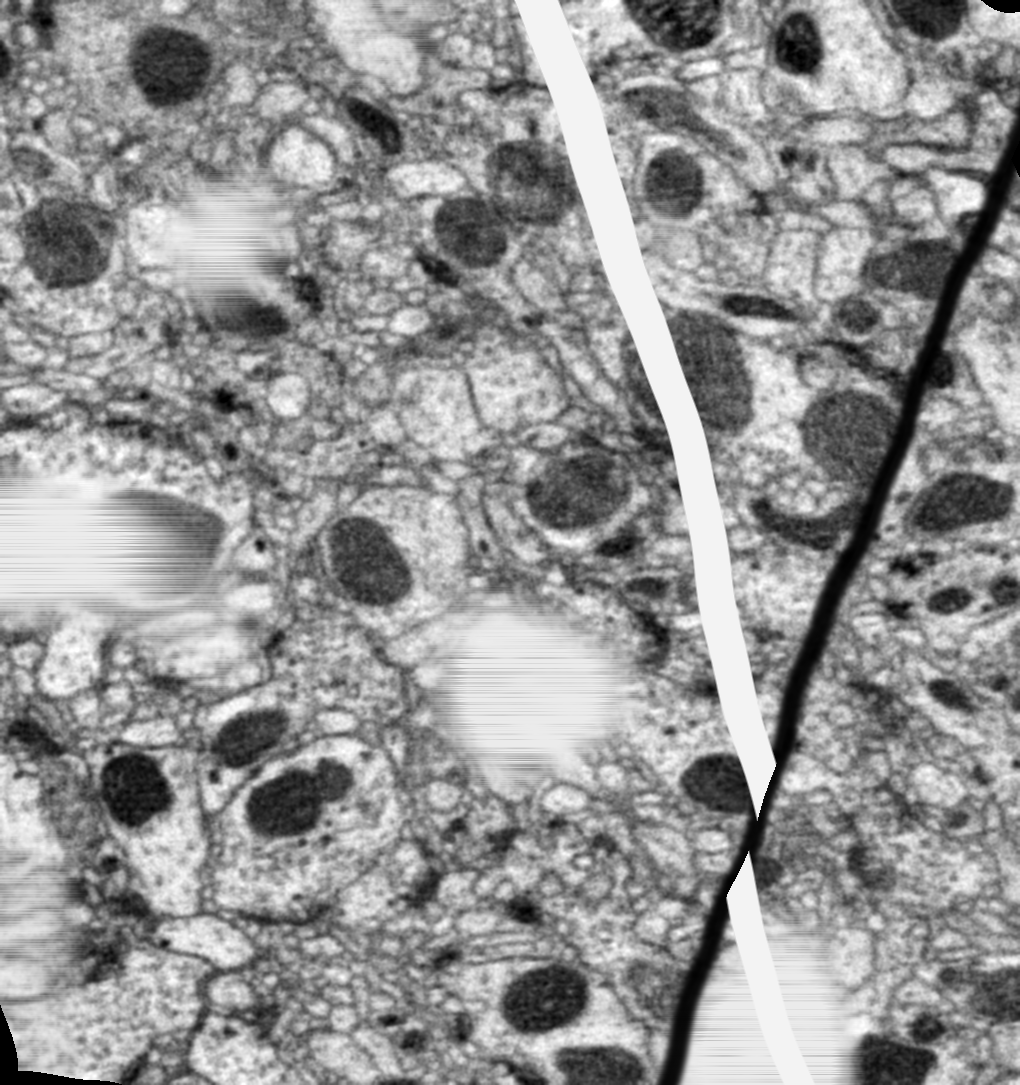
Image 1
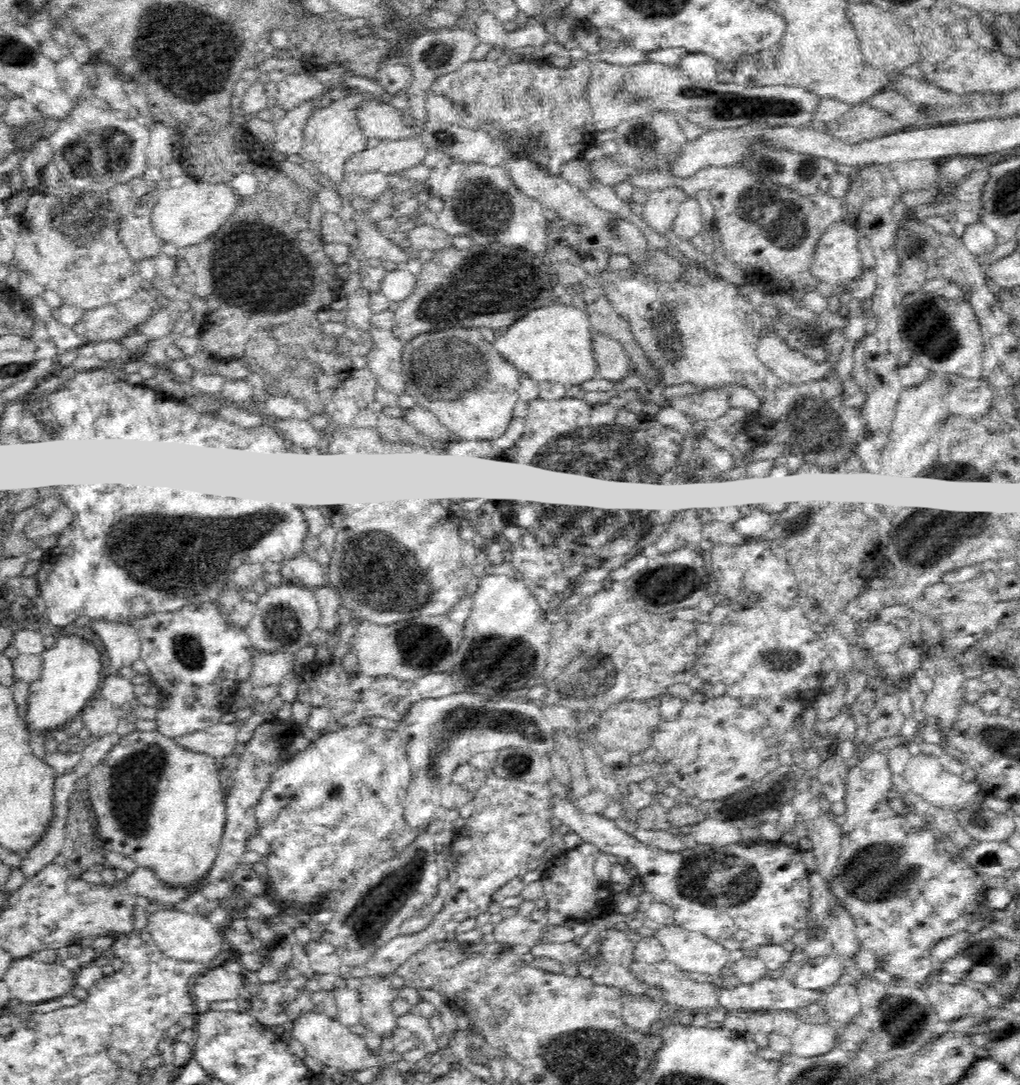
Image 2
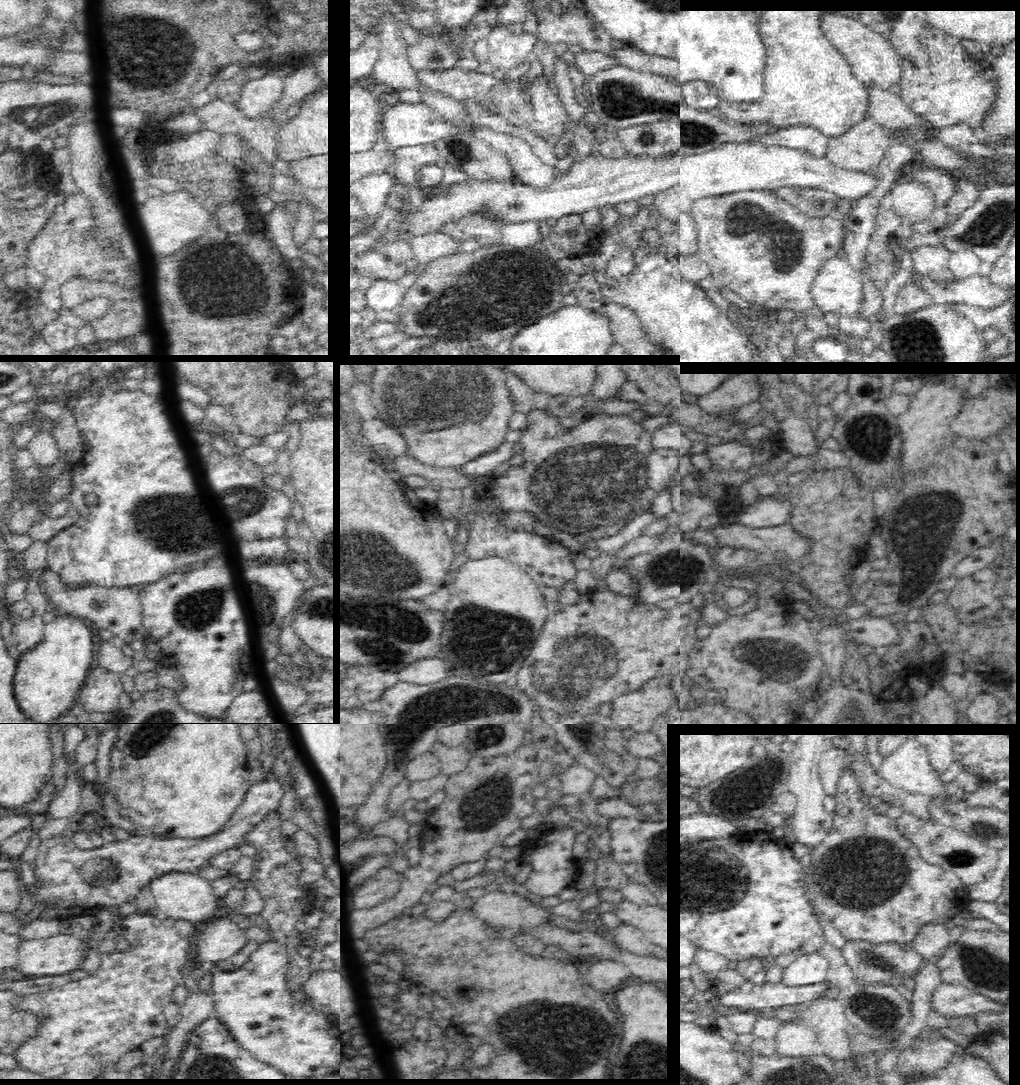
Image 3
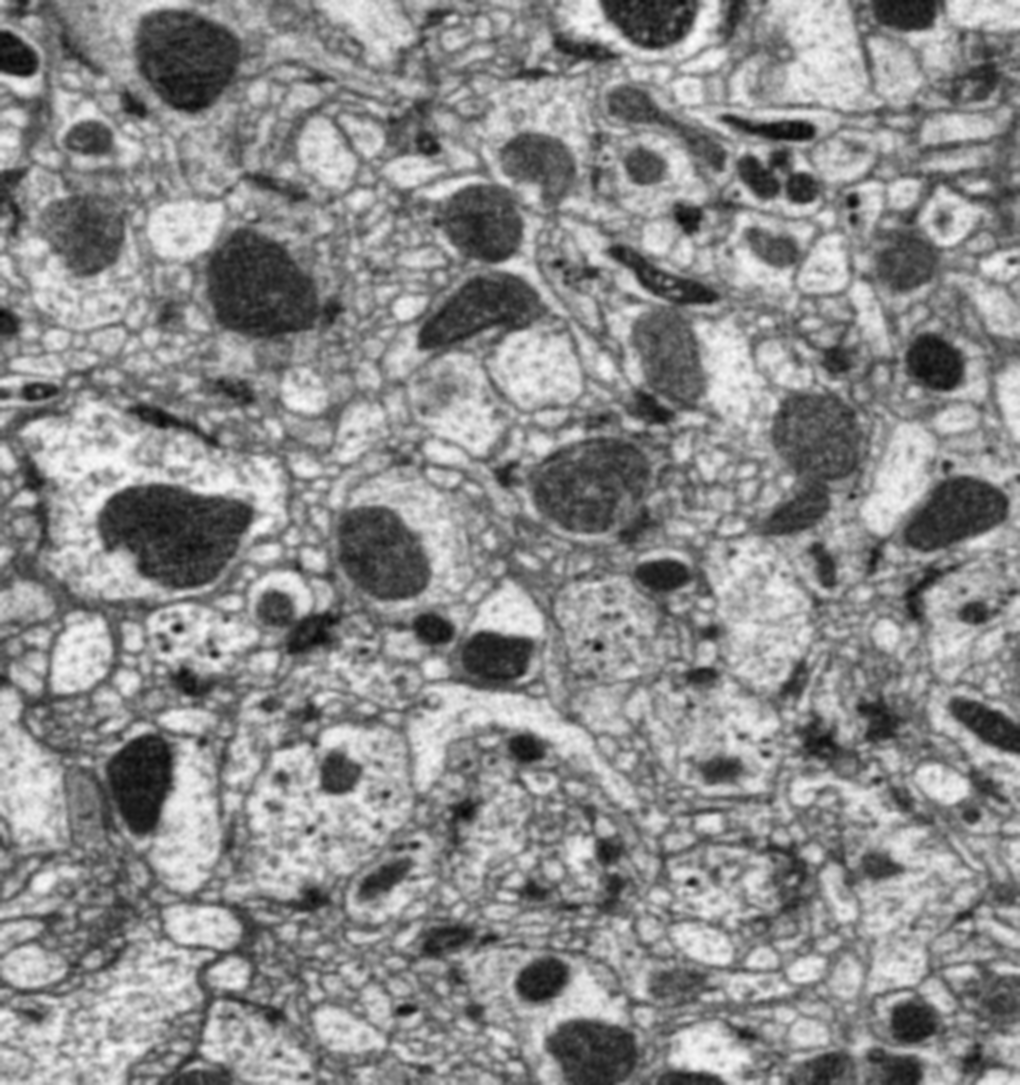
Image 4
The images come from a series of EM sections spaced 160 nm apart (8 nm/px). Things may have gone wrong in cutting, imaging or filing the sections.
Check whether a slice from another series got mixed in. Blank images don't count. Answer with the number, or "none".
none

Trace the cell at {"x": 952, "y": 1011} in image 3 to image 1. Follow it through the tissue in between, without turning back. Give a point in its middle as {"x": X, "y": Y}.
{"x": 911, "y": 993}

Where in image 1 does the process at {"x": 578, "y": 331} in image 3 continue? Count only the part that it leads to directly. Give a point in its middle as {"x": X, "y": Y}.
{"x": 512, "y": 390}

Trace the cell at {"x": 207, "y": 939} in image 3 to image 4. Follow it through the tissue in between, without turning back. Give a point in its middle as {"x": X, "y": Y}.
{"x": 233, "y": 974}

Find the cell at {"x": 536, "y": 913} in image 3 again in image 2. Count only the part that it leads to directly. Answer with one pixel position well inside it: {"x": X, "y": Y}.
{"x": 520, "y": 930}

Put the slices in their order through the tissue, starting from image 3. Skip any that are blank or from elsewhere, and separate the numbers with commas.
3, 2, 4, 1

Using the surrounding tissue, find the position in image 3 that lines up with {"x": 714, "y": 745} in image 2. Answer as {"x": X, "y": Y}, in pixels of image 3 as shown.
{"x": 696, "y": 743}

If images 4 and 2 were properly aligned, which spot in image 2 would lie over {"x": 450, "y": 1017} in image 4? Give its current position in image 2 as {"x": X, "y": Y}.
{"x": 449, "y": 1041}

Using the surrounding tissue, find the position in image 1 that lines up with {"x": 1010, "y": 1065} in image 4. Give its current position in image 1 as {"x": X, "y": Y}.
{"x": 1016, "y": 1060}

